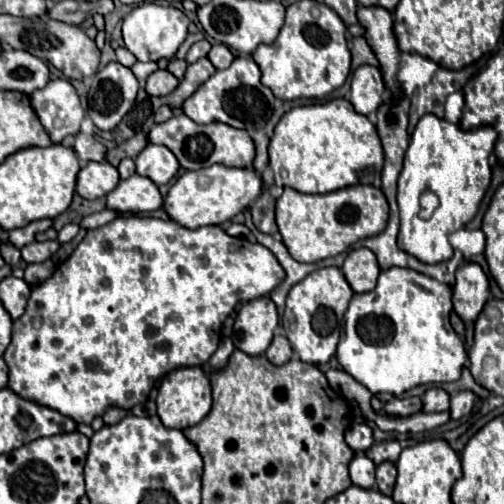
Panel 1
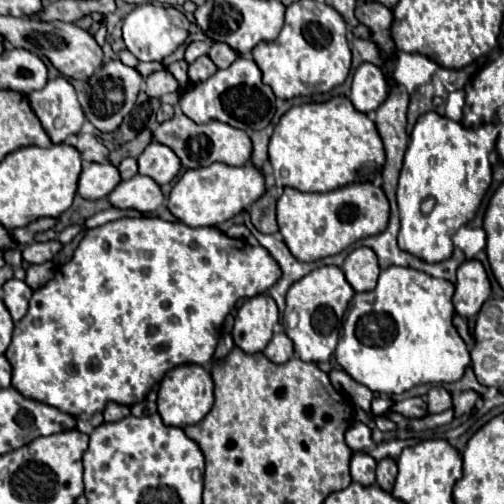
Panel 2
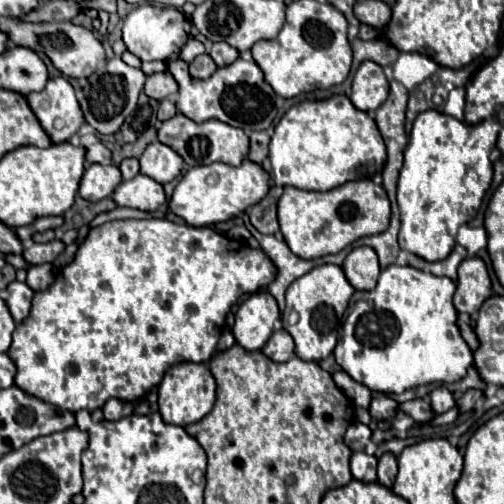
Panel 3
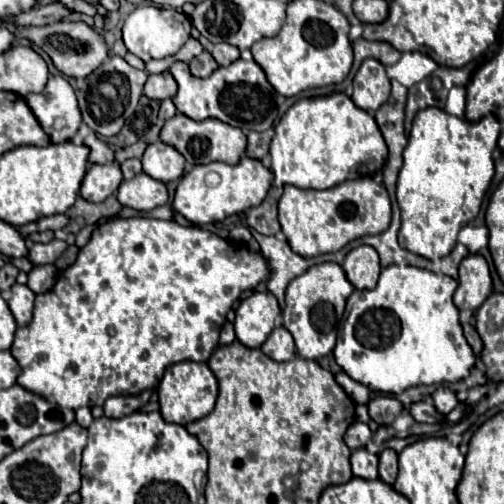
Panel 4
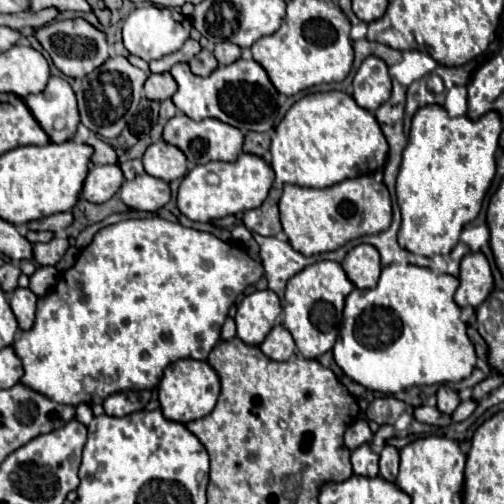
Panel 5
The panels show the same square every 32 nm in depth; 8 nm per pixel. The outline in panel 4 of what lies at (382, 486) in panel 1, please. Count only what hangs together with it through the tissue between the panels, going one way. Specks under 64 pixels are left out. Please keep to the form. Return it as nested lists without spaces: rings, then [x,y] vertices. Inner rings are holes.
[[[384,450],[380,454],[380,466],[378,466],[378,478],[386,484],[394,484],[398,474],[398,454],[394,450]]]

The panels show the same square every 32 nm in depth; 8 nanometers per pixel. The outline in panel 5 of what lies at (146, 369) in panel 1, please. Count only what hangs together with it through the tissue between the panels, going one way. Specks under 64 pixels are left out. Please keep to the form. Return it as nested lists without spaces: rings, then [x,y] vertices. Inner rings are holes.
[[[130,218],[130,220],[120,220],[116,224],[100,228],[96,232],[96,236],[92,238],[90,246],[86,250],[82,250],[82,262],[78,266],[82,266],[82,276],[78,276],[76,282],[72,282],[70,278],[66,280],[66,272],[64,272],[60,276],[58,284],[46,296],[38,298],[34,326],[28,332],[20,330],[18,338],[12,344],[12,348],[14,348],[14,352],[20,358],[22,368],[24,368],[20,382],[24,386],[48,396],[52,402],[68,404],[68,406],[102,404],[106,400],[106,396],[116,394],[116,392],[126,392],[126,390],[150,390],[150,388],[156,388],[160,384],[162,372],[168,364],[182,360],[182,358],[206,360],[210,350],[220,340],[220,328],[222,328],[222,324],[228,316],[230,306],[236,302],[236,298],[248,286],[256,284],[264,276],[264,266],[260,264],[260,260],[254,260],[244,248],[238,248],[230,242],[224,242],[224,240],[216,238],[214,234],[200,232],[200,230],[194,230],[194,228],[184,228],[176,222],[168,222],[168,220],[162,220],[162,218]]]

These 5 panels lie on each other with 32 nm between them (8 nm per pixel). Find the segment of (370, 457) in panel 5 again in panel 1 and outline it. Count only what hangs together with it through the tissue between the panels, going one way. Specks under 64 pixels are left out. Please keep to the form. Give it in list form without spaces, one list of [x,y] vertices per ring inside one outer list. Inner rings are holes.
[[[356,454],[350,462],[350,480],[360,488],[374,488],[374,462],[366,454]]]

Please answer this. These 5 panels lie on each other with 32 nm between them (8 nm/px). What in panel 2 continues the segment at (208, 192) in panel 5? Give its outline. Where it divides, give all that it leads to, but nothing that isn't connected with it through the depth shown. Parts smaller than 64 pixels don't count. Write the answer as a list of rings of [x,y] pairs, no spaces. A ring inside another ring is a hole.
[[[216,162],[208,168],[186,170],[182,174],[182,178],[170,190],[166,206],[174,214],[174,218],[178,218],[182,224],[186,224],[190,228],[216,226],[220,222],[226,222],[226,220],[234,218],[242,210],[246,210],[264,192],[266,192],[264,176],[252,164],[234,168],[234,166],[226,166],[226,164]]]

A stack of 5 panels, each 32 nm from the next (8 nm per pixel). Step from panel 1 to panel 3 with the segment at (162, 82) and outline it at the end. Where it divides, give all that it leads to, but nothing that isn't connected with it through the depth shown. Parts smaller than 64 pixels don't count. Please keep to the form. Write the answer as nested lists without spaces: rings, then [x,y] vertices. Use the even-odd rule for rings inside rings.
[[[158,72],[158,74],[152,74],[146,78],[146,84],[144,84],[146,96],[162,100],[174,92],[178,92],[178,84],[170,72]]]

